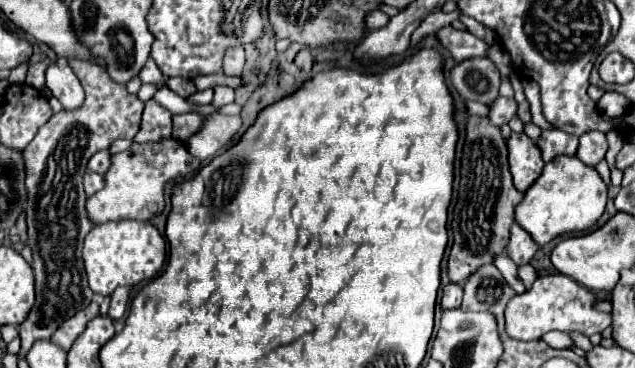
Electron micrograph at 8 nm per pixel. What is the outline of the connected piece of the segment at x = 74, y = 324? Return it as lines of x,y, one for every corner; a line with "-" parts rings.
91,302
89,312
83,312
83,310
81,310
81,312
77,312
73,318
65,320
65,322
57,328
57,332
51,336
51,342
68,352
71,346
73,346
75,338
87,328
87,322
99,314
97,310
99,310
99,306
97,306
95,302

